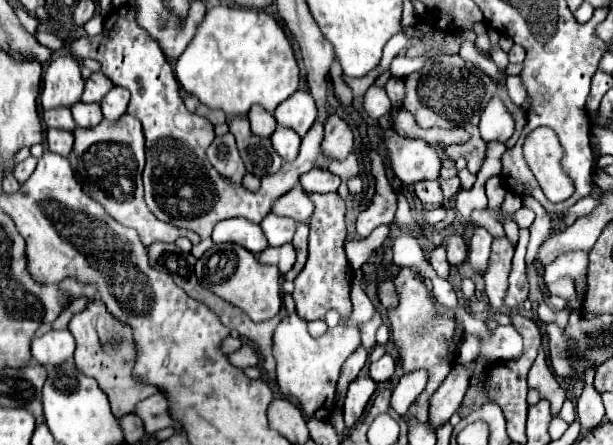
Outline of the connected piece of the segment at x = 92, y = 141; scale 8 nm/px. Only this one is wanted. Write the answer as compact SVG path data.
M124 114L116 122L102 120L94 128L76 128L74 130L74 148L68 156L78 182L88 194L104 206L104 210L114 216L120 224L136 228L146 246L154 242L174 242L180 236L188 236L192 244L198 244L200 238L184 228L176 228L152 216L144 202L142 188L142 170L144 170L144 132L140 120L130 114Z

